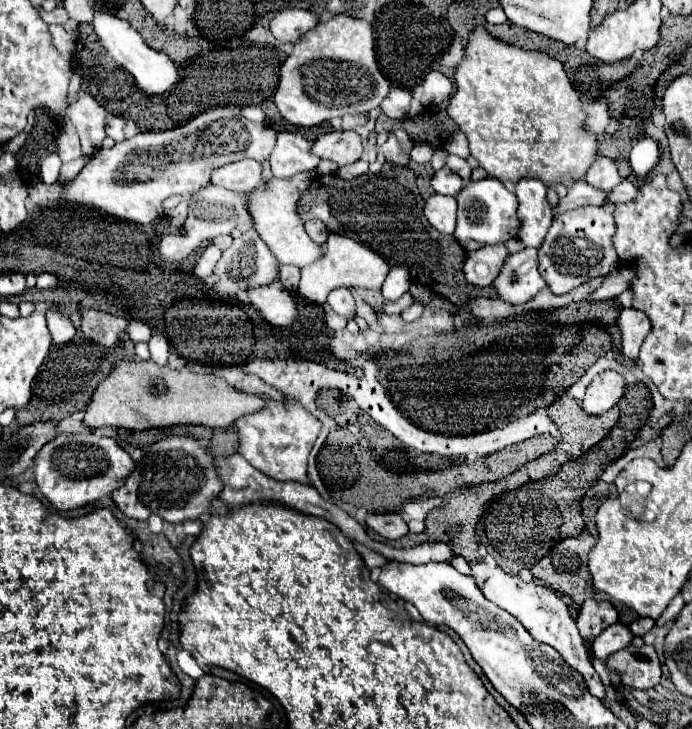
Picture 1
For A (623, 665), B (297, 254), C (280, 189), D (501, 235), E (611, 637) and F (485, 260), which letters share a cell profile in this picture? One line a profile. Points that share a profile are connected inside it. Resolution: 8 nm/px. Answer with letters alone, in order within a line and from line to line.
A
B C
D
E
F

